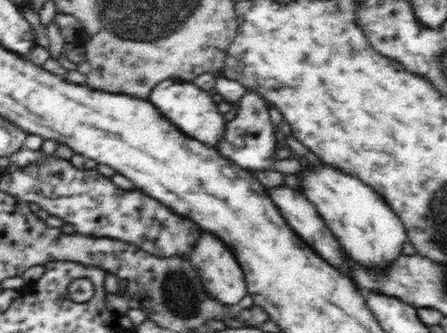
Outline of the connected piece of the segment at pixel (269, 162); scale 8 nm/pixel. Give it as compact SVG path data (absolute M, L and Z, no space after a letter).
M250 90L238 101L236 115L225 124L216 149L222 156L234 161L248 172L273 169L274 163L278 160L274 158L274 151L279 146L276 144L278 140L274 135L274 129L266 100L260 94Z

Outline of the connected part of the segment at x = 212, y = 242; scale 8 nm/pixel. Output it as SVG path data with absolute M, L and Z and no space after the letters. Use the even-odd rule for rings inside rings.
M202 230L199 236L196 236L196 244L193 245L193 249L189 252L189 257L192 265L200 273L204 289L214 299L220 300L222 304L232 306L246 296L247 286L243 269L240 267L235 253L224 244L224 240L220 239L220 236L216 236L210 231Z

